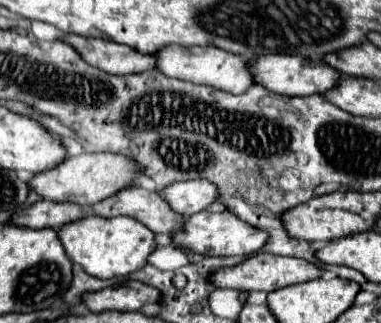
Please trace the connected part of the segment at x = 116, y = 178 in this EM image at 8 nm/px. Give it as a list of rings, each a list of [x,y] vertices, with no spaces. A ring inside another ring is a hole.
[[[82,153],[76,157],[66,157],[66,161],[58,165],[58,169],[50,169],[46,173],[34,173],[28,185],[32,191],[36,191],[40,197],[48,201],[68,201],[82,205],[84,209],[90,209],[94,203],[110,197],[112,193],[124,189],[126,185],[132,185],[136,173],[138,167],[122,155]]]

